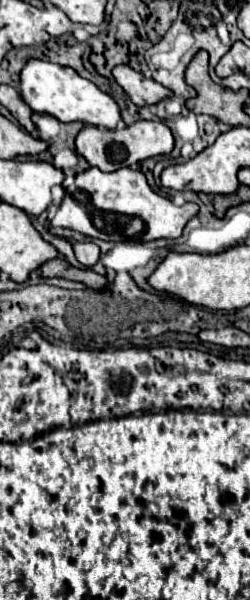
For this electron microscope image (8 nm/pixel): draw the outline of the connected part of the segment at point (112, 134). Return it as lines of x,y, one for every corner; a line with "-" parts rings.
139,120
123,130
107,130
107,128
97,128
97,126
85,126
75,142
77,154
81,154
91,166
97,166
103,172
113,172
123,166
135,166
137,162
159,156
159,154
169,154
175,146
171,130
163,122
147,122

